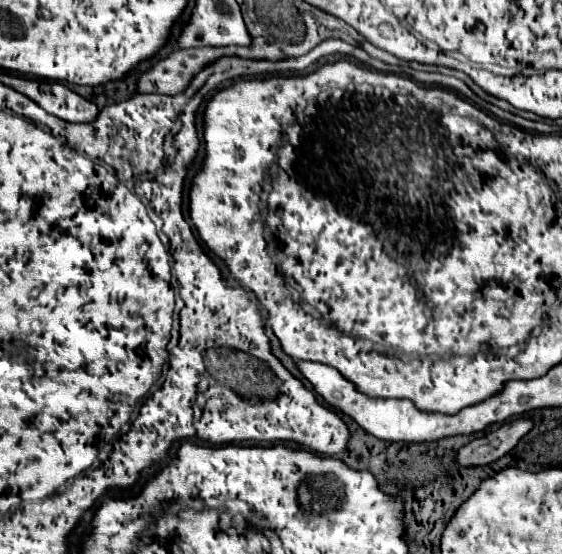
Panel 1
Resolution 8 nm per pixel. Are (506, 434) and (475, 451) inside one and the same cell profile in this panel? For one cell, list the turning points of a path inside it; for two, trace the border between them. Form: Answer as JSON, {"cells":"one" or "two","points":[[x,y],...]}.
{"cells":"one","points":[[499,453]]}

